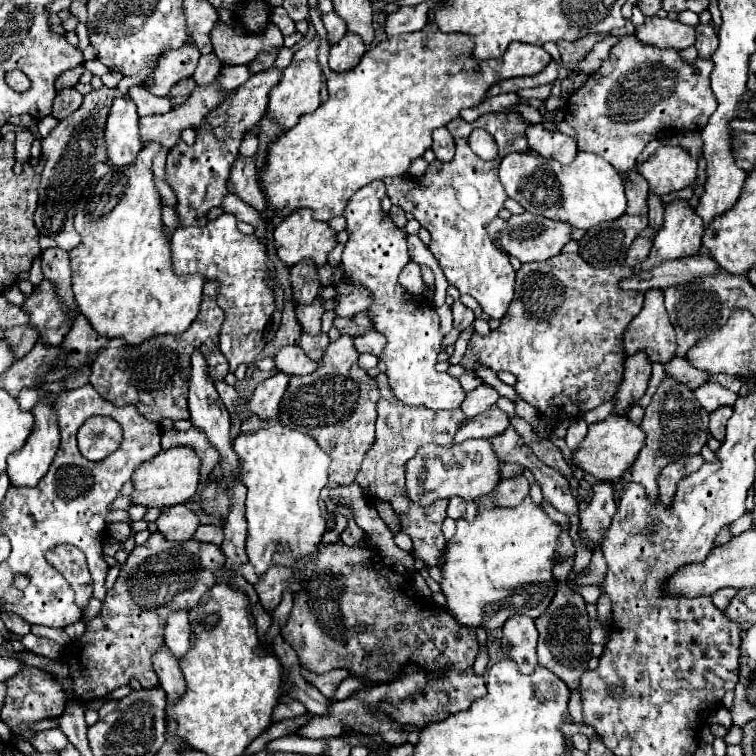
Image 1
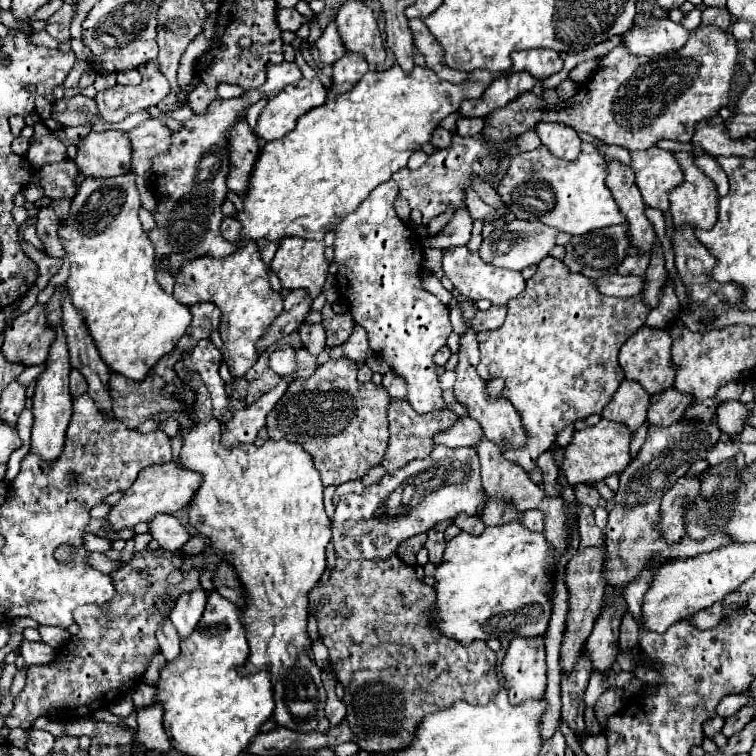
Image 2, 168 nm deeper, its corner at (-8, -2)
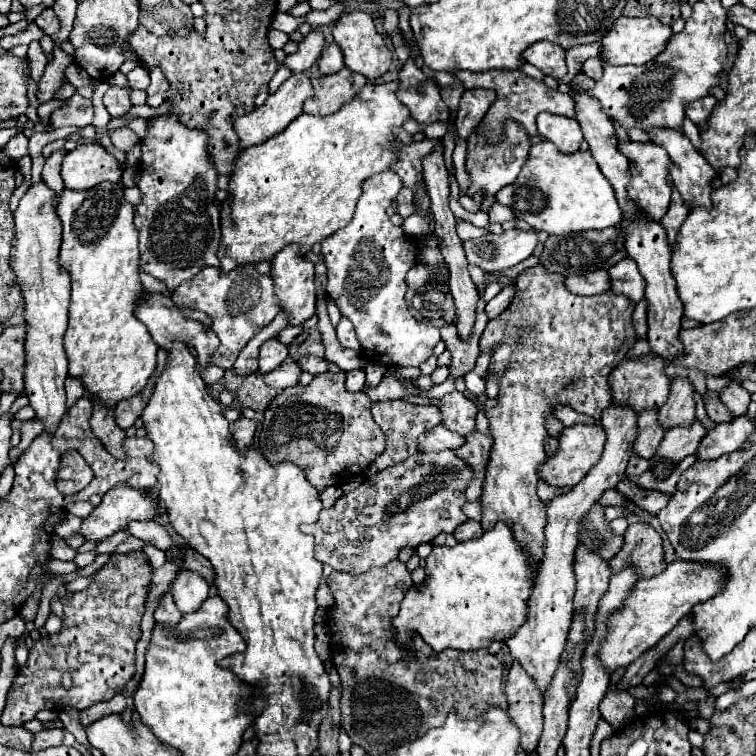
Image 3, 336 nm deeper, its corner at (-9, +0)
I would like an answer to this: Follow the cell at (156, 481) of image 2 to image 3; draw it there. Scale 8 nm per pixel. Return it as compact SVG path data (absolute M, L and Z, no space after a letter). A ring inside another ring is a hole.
M117 486L109 490L101 504L81 522L79 534L85 540L101 542L111 534L123 530L131 520L153 520L157 508L153 500L143 490L127 490L127 486Z

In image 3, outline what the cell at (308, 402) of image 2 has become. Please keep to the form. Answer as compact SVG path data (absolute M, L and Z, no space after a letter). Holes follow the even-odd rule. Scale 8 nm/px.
M327 372L319 378L313 378L309 386L293 386L273 398L273 402L265 410L259 450L273 466L281 462L297 464L305 472L307 480L317 488L317 492L323 492L327 486L343 486L355 474L363 472L369 464L373 464L375 458L385 450L385 438L371 418L371 400L365 396L365 392L347 392L345 372Z

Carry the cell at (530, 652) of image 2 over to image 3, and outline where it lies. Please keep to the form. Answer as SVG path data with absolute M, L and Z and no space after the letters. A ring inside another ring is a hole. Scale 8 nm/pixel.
M515 662L509 670L507 682L505 682L505 694L509 702L509 716L513 724L521 732L521 748L531 754L539 742L541 728L543 728L543 696L535 682L527 676L527 672L521 670L521 666Z

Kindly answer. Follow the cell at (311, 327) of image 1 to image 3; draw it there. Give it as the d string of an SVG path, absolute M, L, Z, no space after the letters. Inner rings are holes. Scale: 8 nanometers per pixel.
M305 356L299 360L299 368L303 372L309 372L311 376L319 376L319 374L325 374L329 370L327 362L323 358L317 358L317 356Z

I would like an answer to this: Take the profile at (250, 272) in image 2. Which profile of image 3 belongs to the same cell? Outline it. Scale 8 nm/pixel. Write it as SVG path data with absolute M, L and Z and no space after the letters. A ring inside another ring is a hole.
M237 266L229 274L221 274L219 268L201 270L193 280L183 282L173 294L171 300L177 308L201 310L211 318L211 328L215 330L221 344L211 356L211 364L227 370L235 364L235 358L243 350L243 346L259 334L281 310L273 282L269 276L261 276L255 266Z

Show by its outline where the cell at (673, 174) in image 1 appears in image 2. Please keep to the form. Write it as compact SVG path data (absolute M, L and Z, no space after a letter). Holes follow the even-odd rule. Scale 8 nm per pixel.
M654 146L646 152L632 152L630 156L630 168L636 174L636 186L640 188L646 206L668 210L670 190L684 182L684 172L678 160L674 160L674 154Z

